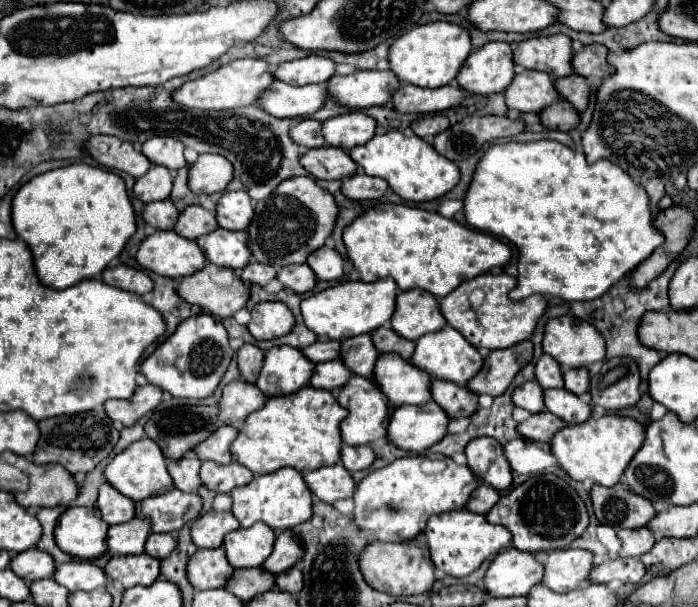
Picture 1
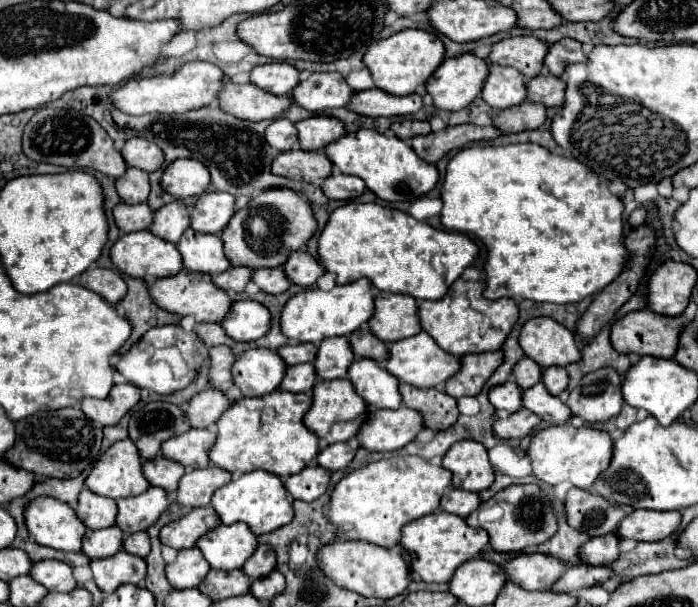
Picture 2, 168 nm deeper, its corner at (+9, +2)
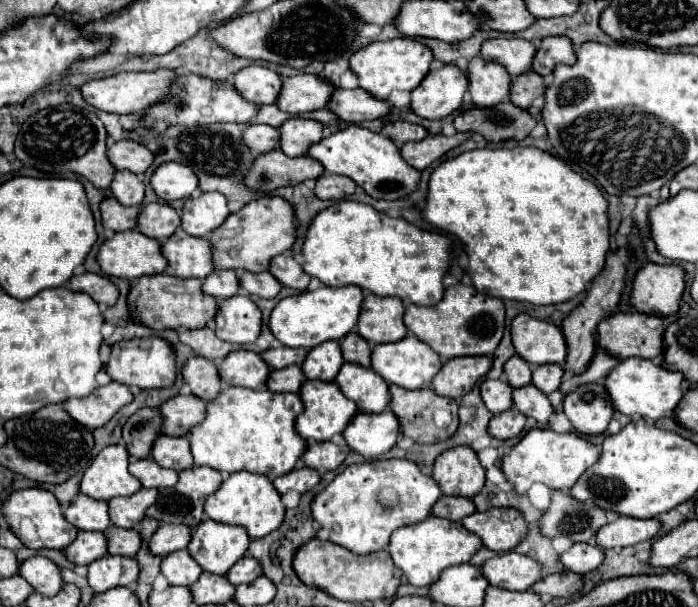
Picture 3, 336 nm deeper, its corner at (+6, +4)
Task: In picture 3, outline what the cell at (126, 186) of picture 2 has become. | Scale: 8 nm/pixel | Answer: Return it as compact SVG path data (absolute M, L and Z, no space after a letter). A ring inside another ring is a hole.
M120 170L114 174L110 192L122 206L140 206L144 198L144 184L136 174Z

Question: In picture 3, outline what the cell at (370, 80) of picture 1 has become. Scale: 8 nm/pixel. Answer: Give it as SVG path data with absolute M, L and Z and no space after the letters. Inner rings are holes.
M298 74L284 78L276 106L288 114L312 112L328 106L334 86L314 74Z

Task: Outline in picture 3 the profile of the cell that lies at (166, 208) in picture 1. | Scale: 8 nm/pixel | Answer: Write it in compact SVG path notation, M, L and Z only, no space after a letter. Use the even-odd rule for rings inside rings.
M106 198L100 202L100 214L102 214L102 226L112 232L132 230L136 228L136 216L138 208L126 208L116 198Z

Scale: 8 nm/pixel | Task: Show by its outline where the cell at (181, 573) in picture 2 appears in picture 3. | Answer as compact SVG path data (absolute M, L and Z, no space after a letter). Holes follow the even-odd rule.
M176 550L168 554L162 560L160 570L166 576L168 584L172 586L192 586L202 574L202 568L194 562L194 558L186 550Z

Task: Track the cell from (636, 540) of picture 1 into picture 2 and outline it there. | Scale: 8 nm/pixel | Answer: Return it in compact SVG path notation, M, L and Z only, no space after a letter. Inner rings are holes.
M617 534L597 536L597 538L591 538L585 546L581 546L579 554L585 560L585 564L609 566L619 558L619 544L621 544L621 538L617 538Z

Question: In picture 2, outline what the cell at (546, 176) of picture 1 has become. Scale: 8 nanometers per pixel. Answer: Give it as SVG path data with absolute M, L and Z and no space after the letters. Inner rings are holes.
M525 142L525 144L509 144L509 146L473 146L473 148L463 148L455 158L451 158L447 166L447 176L445 184L441 188L441 200L443 200L443 210L441 210L441 222L455 232L465 232L465 234L475 234L485 246L487 246L487 262L485 262L485 298L489 300L499 300L499 298L527 298L535 302L553 302L553 304L575 304L581 302L587 296L597 294L603 290L613 278L619 276L623 270L625 262L629 260L629 250L623 244L623 202L611 194L609 184L601 178L597 178L595 172L589 170L583 162L577 162L575 158L563 158L547 148Z

